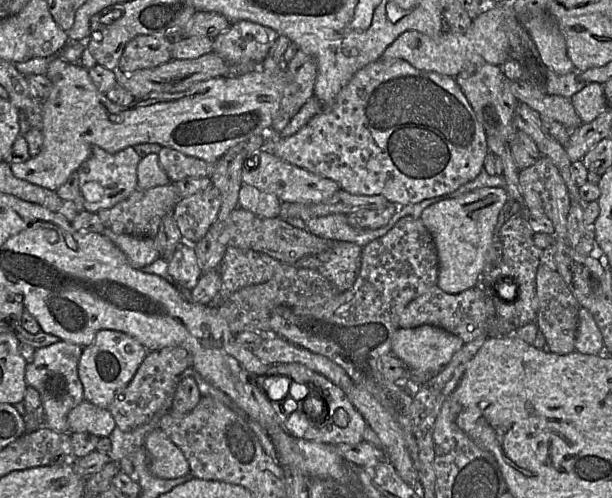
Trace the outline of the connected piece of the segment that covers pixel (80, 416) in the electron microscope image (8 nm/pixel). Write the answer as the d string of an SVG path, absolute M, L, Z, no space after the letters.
M86 400L74 407L67 417L71 432L87 432L99 437L109 437L116 423L107 409Z

